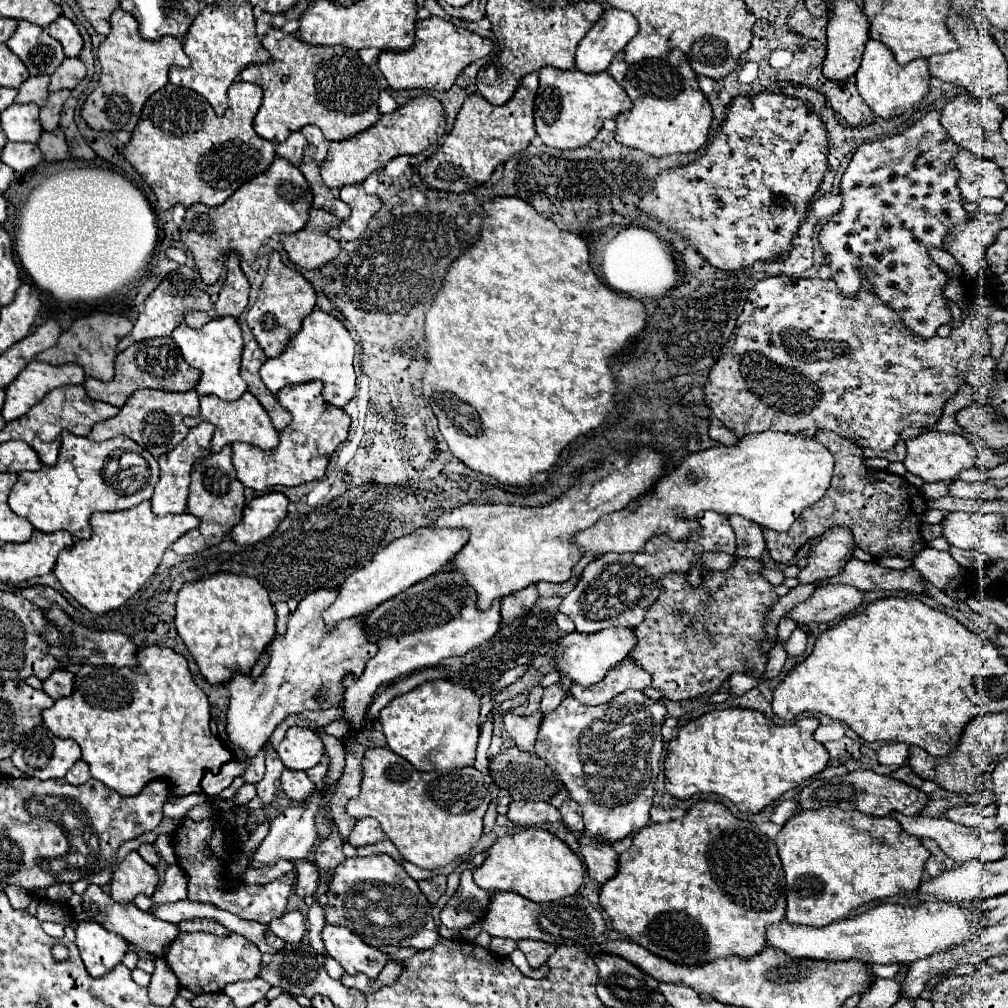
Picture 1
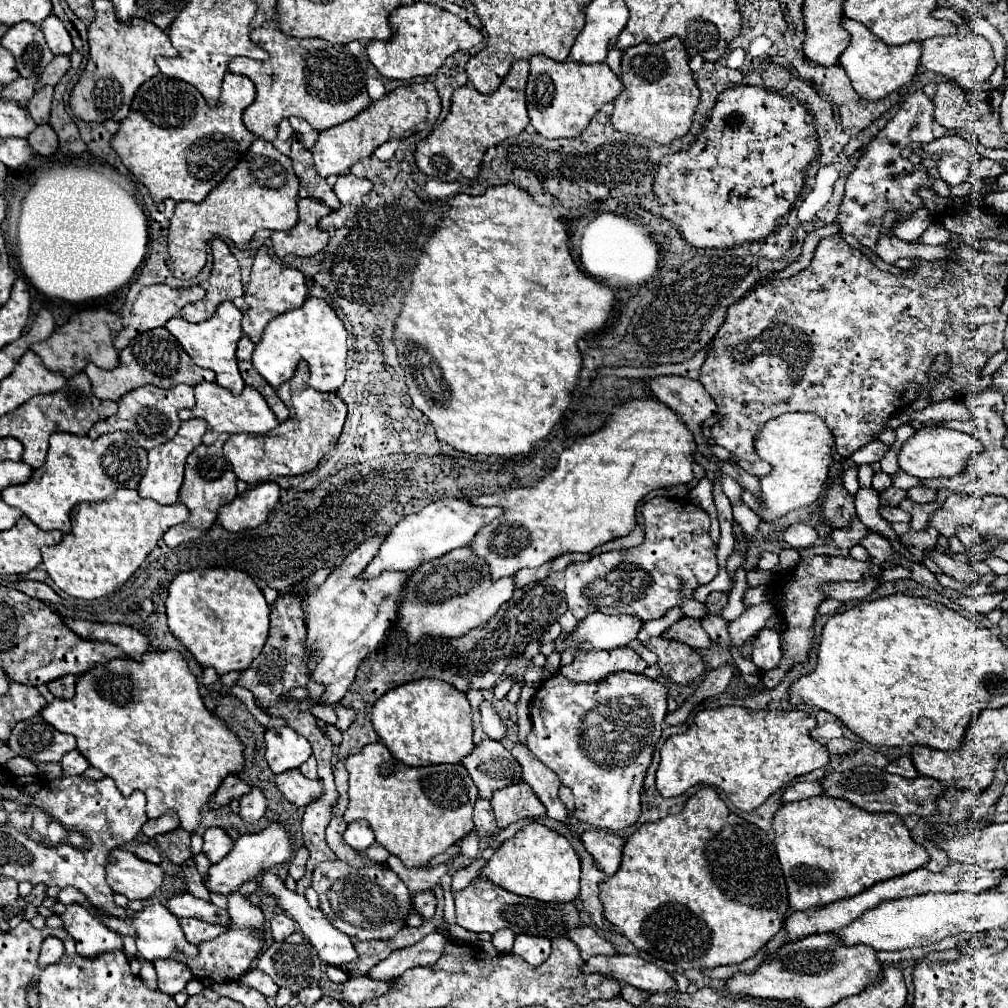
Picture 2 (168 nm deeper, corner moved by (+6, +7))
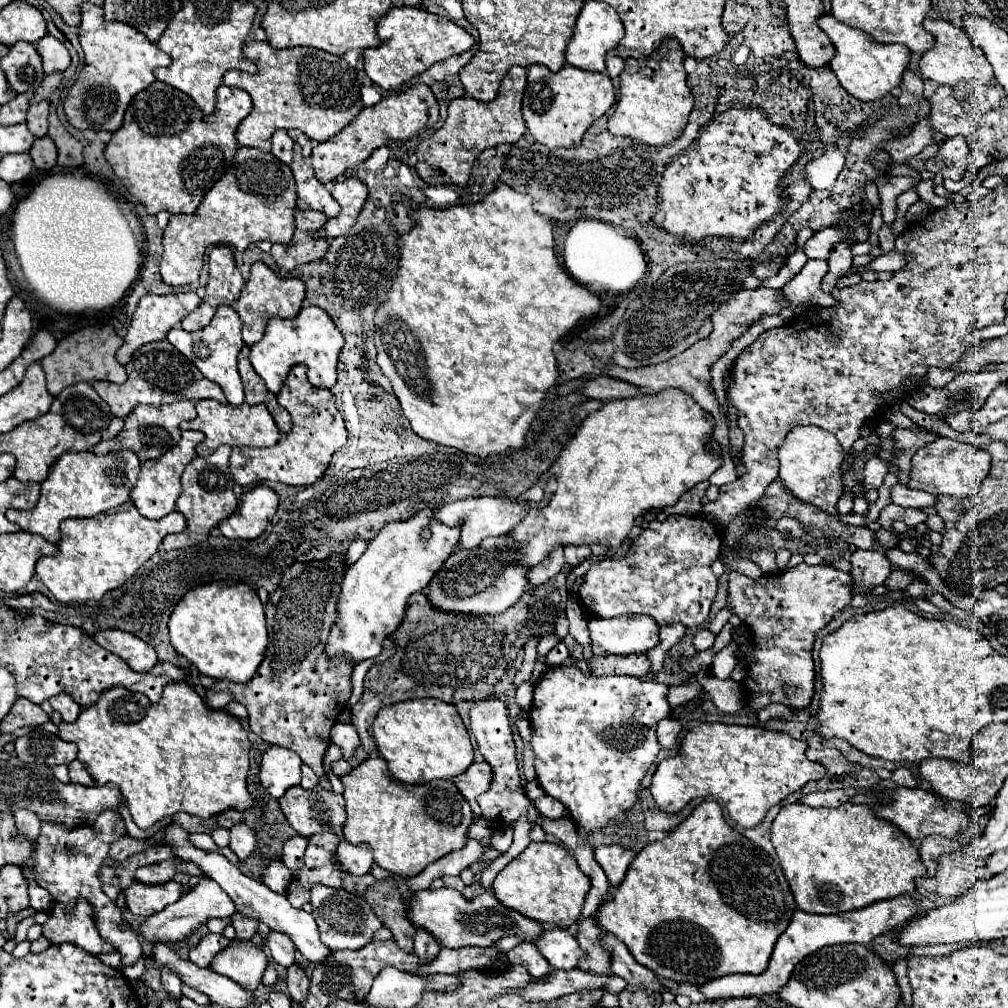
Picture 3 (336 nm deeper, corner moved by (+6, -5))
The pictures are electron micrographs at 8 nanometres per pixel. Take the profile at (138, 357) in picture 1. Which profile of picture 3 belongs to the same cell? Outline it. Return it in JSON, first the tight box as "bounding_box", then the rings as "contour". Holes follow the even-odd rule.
{"bounding_box":[94,339,226,417],"contour":[[[166,339],[140,347],[132,355],[130,363],[126,365],[126,373],[128,373],[128,381],[124,385],[114,385],[114,383],[106,383],[106,381],[94,381],[96,393],[110,405],[110,411],[116,417],[126,417],[140,403],[164,405],[164,403],[174,403],[174,401],[182,401],[182,399],[188,399],[188,401],[214,399],[218,403],[226,403],[226,397],[224,397],[222,389],[216,383],[208,381],[198,371],[198,367],[192,365],[192,361],[188,361]]]}

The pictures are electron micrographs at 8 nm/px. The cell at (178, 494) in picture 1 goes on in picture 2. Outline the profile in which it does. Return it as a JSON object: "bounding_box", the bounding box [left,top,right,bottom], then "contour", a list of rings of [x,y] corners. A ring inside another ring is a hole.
{"bounding_box":[138,419,206,505],"contour":[[[188,419],[188,421],[182,421],[182,427],[178,429],[174,439],[170,439],[164,445],[158,445],[158,447],[150,449],[148,451],[148,469],[146,469],[146,475],[140,481],[140,487],[138,487],[140,497],[152,499],[152,501],[162,503],[162,505],[176,503],[178,501],[178,491],[180,491],[180,485],[182,485],[182,479],[184,479],[186,457],[202,443],[204,433],[206,433],[206,421]]]}

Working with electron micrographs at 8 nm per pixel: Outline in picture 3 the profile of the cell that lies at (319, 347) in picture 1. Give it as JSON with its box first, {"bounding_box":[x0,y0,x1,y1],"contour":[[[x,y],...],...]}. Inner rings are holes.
{"bounding_box":[250,305,344,393],"contour":[[[306,305],[294,319],[270,319],[266,323],[264,337],[250,347],[250,363],[270,393],[280,391],[288,371],[298,363],[308,367],[308,379],[312,385],[330,389],[336,383],[336,365],[342,345],[344,337],[330,315],[320,307]]]}

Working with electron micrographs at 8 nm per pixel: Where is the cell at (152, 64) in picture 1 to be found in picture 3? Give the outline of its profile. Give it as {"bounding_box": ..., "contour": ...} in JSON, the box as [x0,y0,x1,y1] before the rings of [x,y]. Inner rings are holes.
{"bounding_box":[64,3,172,133],"contour":[[[82,3],[80,7],[82,23],[78,27],[78,35],[84,51],[84,67],[64,101],[64,113],[68,123],[76,129],[106,129],[114,133],[122,125],[122,117],[126,105],[130,103],[130,97],[134,97],[138,89],[146,89],[146,85],[152,85],[156,81],[152,71],[156,67],[168,67],[172,59],[134,27],[120,21],[106,21],[98,5]]]}

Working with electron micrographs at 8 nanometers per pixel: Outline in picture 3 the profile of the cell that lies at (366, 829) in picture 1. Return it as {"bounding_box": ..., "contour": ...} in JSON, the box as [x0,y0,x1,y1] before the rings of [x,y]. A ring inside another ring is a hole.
{"bounding_box":[338,841,374,875],"contour":[[[340,841],[338,863],[352,875],[366,875],[374,865],[372,849],[368,845],[350,845],[348,841]]]}

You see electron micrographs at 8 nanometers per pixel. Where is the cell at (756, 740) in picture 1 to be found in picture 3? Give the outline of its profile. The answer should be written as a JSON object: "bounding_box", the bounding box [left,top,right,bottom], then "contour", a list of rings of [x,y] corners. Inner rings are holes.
{"bounding_box":[652,723,826,827],"contour":[[[700,723],[692,727],[674,757],[666,757],[652,777],[652,797],[666,813],[682,811],[696,797],[714,797],[726,803],[728,815],[742,827],[758,825],[770,807],[808,781],[822,779],[826,767],[806,759],[806,741],[760,727]]]}

